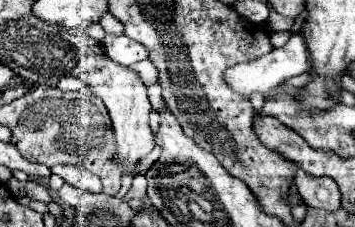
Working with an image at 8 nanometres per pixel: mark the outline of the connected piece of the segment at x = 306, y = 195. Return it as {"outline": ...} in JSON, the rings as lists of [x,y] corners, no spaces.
{"outline":[[[303,171],[295,173],[295,183],[301,199],[309,207],[335,211],[339,209],[339,189],[331,177],[315,177]]]}

